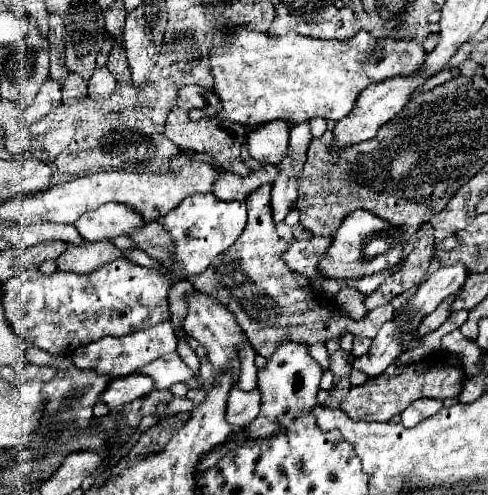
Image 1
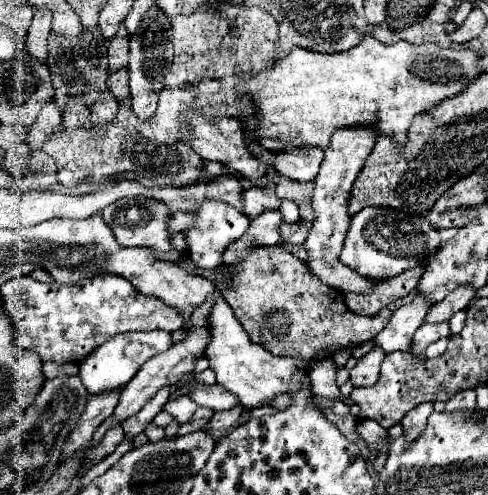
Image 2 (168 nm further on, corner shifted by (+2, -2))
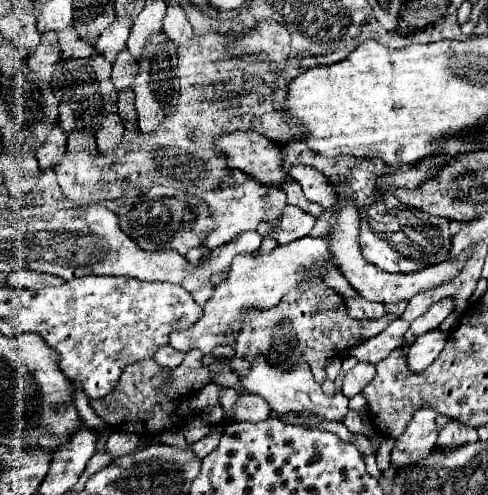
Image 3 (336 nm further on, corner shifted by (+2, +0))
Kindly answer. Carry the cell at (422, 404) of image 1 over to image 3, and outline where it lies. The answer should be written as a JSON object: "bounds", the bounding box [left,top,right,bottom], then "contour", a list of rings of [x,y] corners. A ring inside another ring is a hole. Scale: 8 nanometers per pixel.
{"bounds":[392,407,438,467],"contour":[[[420,407],[408,427],[404,429],[404,433],[396,439],[396,445],[392,449],[392,465],[394,467],[402,467],[402,465],[412,465],[420,459],[424,459],[430,449],[436,447],[436,437],[438,437],[438,429],[436,429],[436,411],[428,409],[428,407]]]}

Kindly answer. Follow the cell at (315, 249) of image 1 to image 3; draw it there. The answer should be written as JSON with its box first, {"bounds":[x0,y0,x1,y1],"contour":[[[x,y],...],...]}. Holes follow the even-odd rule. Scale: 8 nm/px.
{"bounds":[326,177,462,303],"contour":[[[328,177],[328,183],[332,187],[332,191],[336,193],[336,223],[330,229],[330,233],[326,235],[326,241],[330,243],[330,261],[334,261],[334,265],[338,267],[338,271],[348,279],[348,283],[356,289],[356,293],[360,293],[364,299],[368,301],[380,301],[380,303],[400,303],[400,301],[408,301],[414,293],[422,291],[422,289],[430,289],[430,287],[438,287],[446,281],[450,281],[450,277],[454,277],[454,273],[458,273],[458,269],[462,269],[462,261],[444,261],[414,273],[386,273],[382,269],[376,269],[374,265],[370,265],[368,261],[362,261],[360,249],[358,249],[358,223],[360,223],[360,215],[356,209],[356,201],[352,197],[352,191],[340,189],[338,181],[340,177]]]}

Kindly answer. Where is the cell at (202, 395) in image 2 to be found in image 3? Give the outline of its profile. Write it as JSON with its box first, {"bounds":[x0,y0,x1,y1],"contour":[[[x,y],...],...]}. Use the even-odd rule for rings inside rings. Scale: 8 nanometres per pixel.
{"bounds":[232,393,270,421],"contour":[[[250,393],[238,395],[232,407],[232,421],[264,421],[270,417],[270,407],[262,397],[254,397]]]}

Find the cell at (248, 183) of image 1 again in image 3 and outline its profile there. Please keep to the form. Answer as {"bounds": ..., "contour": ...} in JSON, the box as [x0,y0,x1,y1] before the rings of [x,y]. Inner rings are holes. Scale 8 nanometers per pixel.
{"bounds":[258,205,316,245],"contour":[[[286,205],[286,209],[280,213],[278,217],[278,223],[272,225],[272,223],[260,223],[258,225],[258,233],[266,239],[266,237],[272,237],[278,241],[278,245],[286,245],[286,243],[292,243],[300,237],[306,237],[312,227],[314,227],[316,219],[308,213],[304,213],[302,209],[298,207],[292,207],[292,205]]]}

